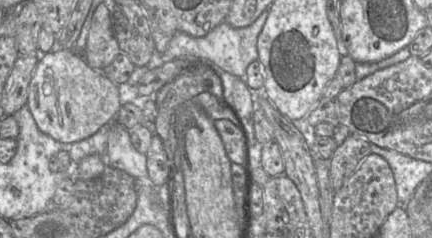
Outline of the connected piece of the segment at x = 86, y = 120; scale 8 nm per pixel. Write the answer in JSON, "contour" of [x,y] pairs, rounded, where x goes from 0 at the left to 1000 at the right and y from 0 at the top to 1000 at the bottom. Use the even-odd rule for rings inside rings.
{"contour":[[[132,210],[93,231],[67,353],[63,445],[95,555],[164,609],[266,513],[280,450],[280,378],[238,298],[211,286],[192,231]]]}

